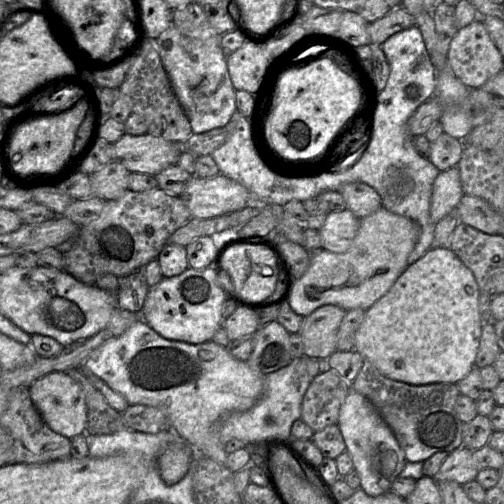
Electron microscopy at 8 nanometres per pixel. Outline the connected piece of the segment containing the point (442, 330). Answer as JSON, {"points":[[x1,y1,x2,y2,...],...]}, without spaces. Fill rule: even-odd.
{"points":[[432,247,408,265,392,287,366,309,355,335,355,347,387,378,410,385,457,384,475,367,484,323,479,313,480,289,476,279,458,256,446,247]]}

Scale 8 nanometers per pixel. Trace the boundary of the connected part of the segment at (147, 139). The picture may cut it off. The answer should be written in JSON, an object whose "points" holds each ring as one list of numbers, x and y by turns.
{"points":[[125,133,114,143,115,160,131,173,156,176,164,169,178,163,181,146,150,133,130,135]]}

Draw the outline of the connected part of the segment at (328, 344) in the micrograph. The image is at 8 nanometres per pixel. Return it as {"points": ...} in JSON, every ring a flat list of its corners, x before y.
{"points":[[323,305,303,319,299,330,306,356,327,360,337,350,337,332,345,310]]}

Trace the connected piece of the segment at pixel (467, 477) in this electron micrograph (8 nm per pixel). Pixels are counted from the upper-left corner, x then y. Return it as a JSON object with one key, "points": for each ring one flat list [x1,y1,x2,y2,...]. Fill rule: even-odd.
{"points":[[463,446,449,453,433,478,437,482,455,481,463,485,475,480,479,471,473,451]]}

